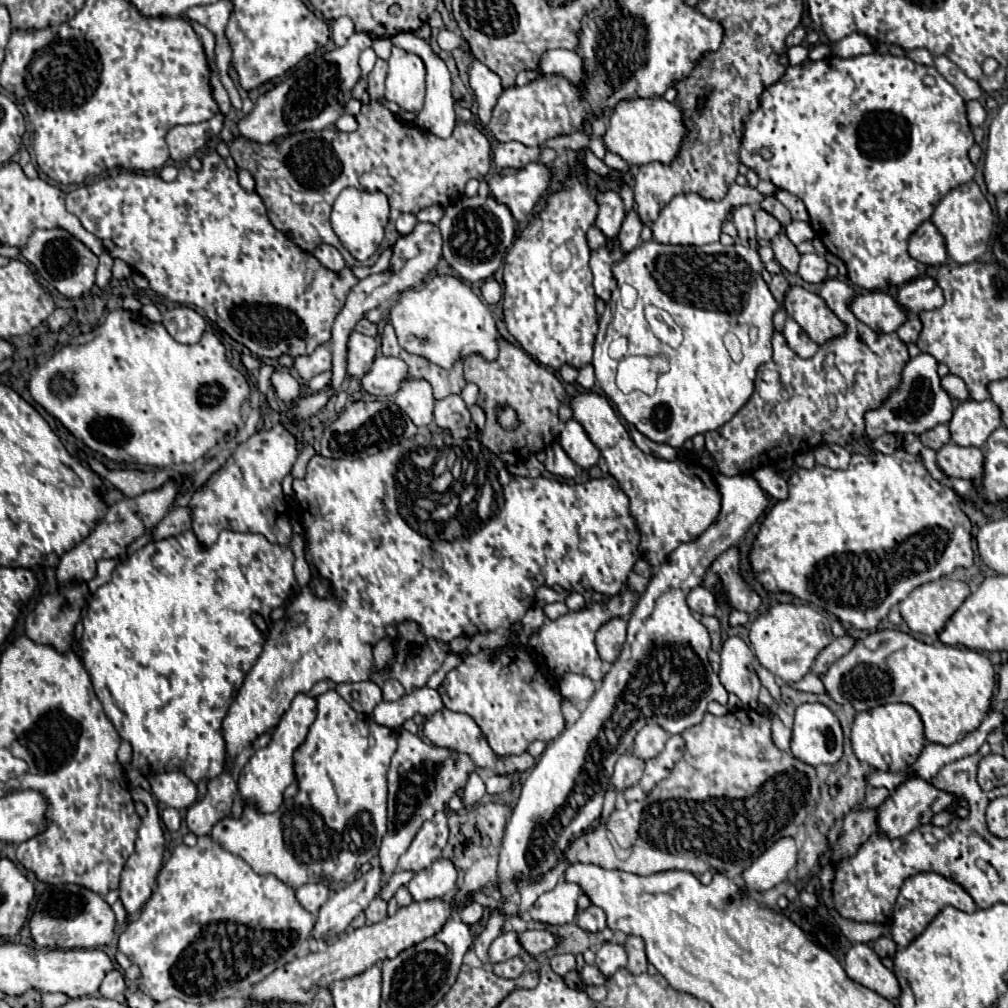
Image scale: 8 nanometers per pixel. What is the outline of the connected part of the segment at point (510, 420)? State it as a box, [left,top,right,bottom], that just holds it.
[496,406,520,430]

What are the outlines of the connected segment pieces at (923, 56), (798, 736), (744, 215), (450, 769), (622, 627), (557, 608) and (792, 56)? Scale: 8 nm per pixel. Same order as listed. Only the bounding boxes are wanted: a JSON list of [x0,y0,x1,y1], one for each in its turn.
[[908,48,934,66],[792,702,842,766],[732,206,758,248],[380,730,476,874],[596,618,626,662],[544,602,568,620],[787,45,808,66]]

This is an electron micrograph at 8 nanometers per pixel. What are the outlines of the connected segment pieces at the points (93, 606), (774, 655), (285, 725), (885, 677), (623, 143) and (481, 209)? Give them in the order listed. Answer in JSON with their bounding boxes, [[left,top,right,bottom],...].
[[80,530,296,784],[750,604,830,684],[238,694,316,812],[820,628,996,746],[602,98,686,166],[438,196,516,282]]

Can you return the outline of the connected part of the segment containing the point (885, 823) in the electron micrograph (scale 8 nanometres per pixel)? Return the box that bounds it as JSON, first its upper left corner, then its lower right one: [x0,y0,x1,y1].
[878,776,956,838]

